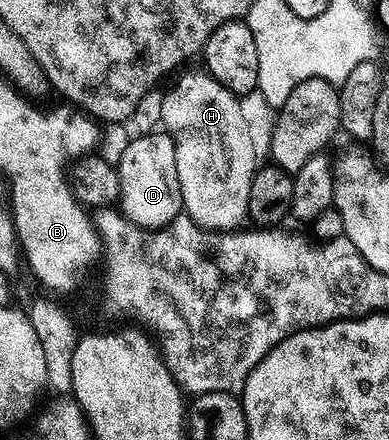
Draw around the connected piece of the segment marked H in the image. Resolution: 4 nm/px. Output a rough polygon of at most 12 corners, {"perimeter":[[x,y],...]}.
{"perimeter":[[205,72],[162,98],[182,210],[248,218],[260,159],[239,95]]}

